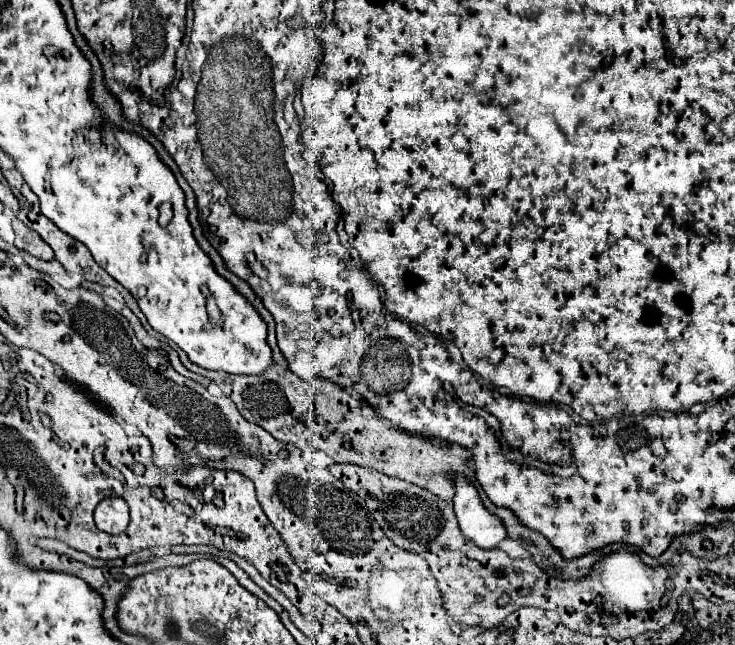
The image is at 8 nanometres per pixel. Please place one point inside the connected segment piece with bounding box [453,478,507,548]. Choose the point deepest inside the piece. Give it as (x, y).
(476, 523)

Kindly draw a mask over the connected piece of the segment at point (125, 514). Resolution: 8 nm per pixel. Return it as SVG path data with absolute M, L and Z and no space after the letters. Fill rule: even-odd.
M109 496L95 508L95 524L99 530L119 536L129 526L129 506L121 496Z

